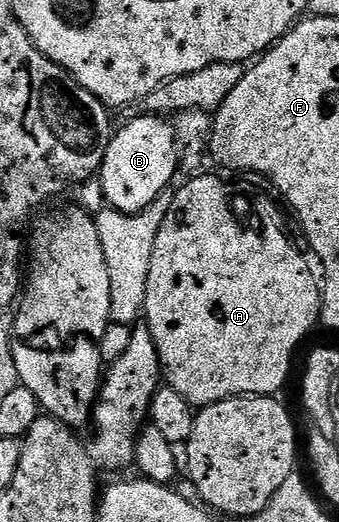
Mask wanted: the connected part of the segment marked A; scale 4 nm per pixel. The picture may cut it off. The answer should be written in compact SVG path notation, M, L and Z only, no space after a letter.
M205 174L202 178L196 177L190 177L186 186L174 193L171 208L163 220L163 228L159 228L159 236L155 236L155 252L151 252L151 276L147 276L143 318L157 345L164 381L195 408L210 406L228 398L276 395L276 390L283 389L285 381L289 378L289 365L293 362L293 353L296 352L297 345L308 336L313 325L318 325L321 317L322 287L319 285L318 275L317 278L313 275L308 257L304 253L293 254L293 250L289 250L289 246L294 242L292 237L281 238L277 230L253 234L253 230L241 230L241 226L233 222L233 214L229 214L229 202L225 202L225 190L221 190L226 181L224 177L213 174Z

